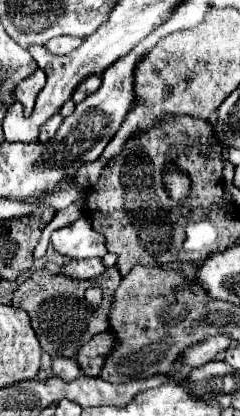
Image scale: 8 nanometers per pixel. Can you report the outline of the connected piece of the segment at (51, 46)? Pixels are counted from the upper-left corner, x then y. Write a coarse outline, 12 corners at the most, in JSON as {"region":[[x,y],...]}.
{"region":[[59,36],[45,44],[51,54],[73,52],[83,40]]}

